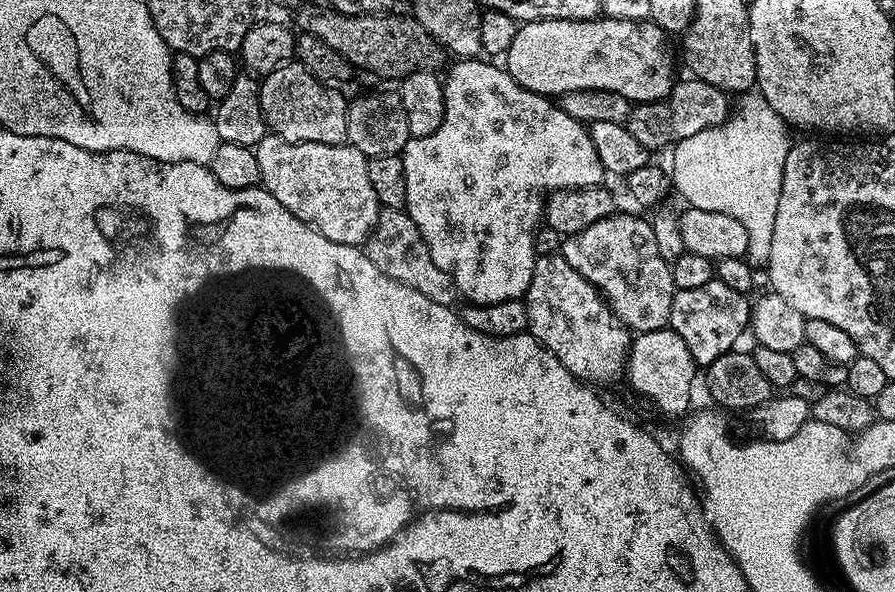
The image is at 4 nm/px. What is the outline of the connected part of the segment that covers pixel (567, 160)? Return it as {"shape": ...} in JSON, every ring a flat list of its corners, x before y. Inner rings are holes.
{"shape":[[460,58,455,63,456,65,449,70,448,76,443,77,446,114,442,118,442,126,438,126,438,130,434,130,434,134,430,134,426,138,417,136,409,138,404,147,402,153,406,170,404,208,409,218,414,222,414,226,418,226,418,234,422,234,422,242,426,242,426,250,430,250,430,258,434,258,438,270,446,270,446,274,450,274,457,293,463,299,465,296,465,301,468,304,493,304,507,300,523,300,528,294,530,278,534,278,534,266,538,259,536,230,542,223,546,197,557,191,561,185,565,189,595,188,603,185,606,173,598,158,598,150,594,150,594,142,590,138,587,127,578,123,574,118,570,118,570,114,566,114,560,109,559,103,553,102,549,97,540,96,538,93,524,89,499,63,489,62,484,58]]}

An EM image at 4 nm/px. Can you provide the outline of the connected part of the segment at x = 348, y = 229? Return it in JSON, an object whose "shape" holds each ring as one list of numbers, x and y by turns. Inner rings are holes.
{"shape":[[273,132,267,133,256,144,254,151,258,158,261,185,296,218,319,230,332,242,359,247,367,241,382,211,374,186,370,183,369,157,346,142,291,143]]}

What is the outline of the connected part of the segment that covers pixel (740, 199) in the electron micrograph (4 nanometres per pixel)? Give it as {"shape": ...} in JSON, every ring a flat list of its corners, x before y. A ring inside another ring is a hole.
{"shape":[[748,94,741,100,744,101,741,102,740,109,737,112,735,109,728,119,722,121,718,126,714,126,710,130,702,130,702,134,694,134,694,138,675,141,674,147,671,149,671,152,673,152,670,184,674,192,677,192,685,200,683,203,687,207,697,208,698,210,714,210,718,214,730,214,730,218,738,218,738,222,742,222,742,226,746,226,746,234,748,235,747,261,752,266,764,266,767,265,770,258,770,238,774,238,774,218,778,214,778,194,782,194,782,170,786,170,786,154,792,149,794,140,793,137,788,137,788,132,790,133,789,125,785,124,783,118,772,109,770,102,766,102,764,96]]}

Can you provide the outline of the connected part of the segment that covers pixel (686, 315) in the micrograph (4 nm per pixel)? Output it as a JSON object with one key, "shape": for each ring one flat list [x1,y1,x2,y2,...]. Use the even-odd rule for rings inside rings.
{"shape":[[713,278,706,282,706,286,698,286,694,290,678,290,674,294,674,302,670,306,670,318,668,323,672,330,676,331,682,341,686,342,686,347,693,355,693,360,697,366,707,366,713,364,722,354,733,351,740,340,740,335,745,335,750,324,750,300,743,291,726,286,724,282]]}

